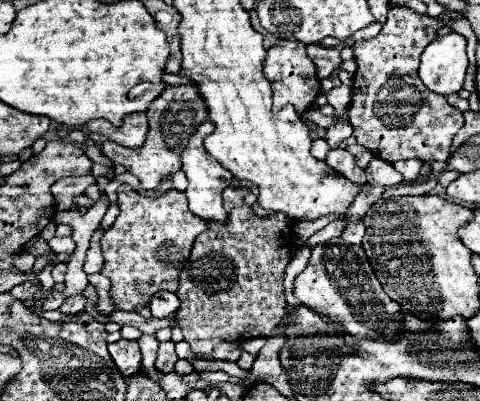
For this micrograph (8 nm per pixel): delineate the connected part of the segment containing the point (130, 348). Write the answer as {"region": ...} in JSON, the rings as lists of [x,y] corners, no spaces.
{"region":[[[119,339],[115,343],[109,343],[109,353],[111,353],[111,359],[113,359],[115,367],[125,377],[129,377],[129,375],[133,375],[141,369],[141,353],[139,353],[137,341]]]}

